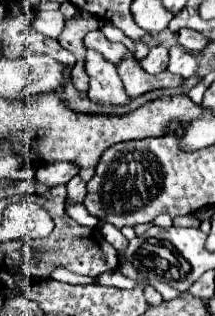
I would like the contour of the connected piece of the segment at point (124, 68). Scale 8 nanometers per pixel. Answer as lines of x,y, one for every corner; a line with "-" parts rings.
126,50
124,58
120,60
120,64
116,64
116,68
124,82
128,96
140,96
140,94
156,90
156,88
172,88
172,86
180,86
184,82
184,78
170,74
166,70
162,74
144,72
140,62
134,58
132,50

